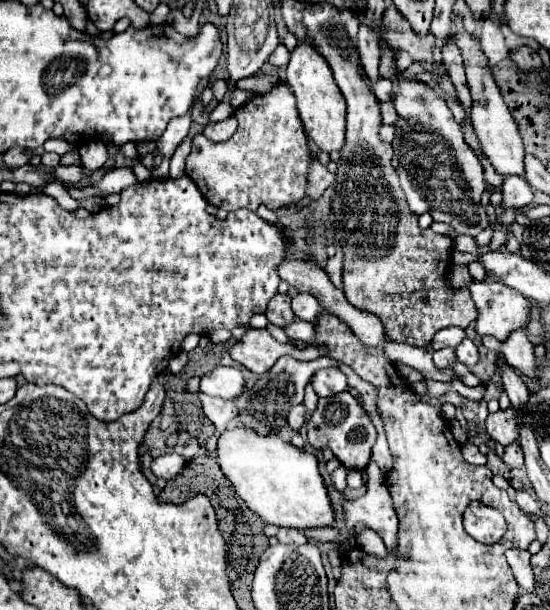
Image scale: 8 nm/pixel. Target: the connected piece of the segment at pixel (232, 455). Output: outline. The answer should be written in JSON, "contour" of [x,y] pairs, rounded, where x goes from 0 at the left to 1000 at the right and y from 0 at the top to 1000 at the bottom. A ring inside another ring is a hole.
{"contour":[[[445,698],[416,702],[395,721],[395,754],[431,813],[485,859],[551,869],[605,856],[605,833],[580,777],[576,751],[511,721],[504,711],[478,715]]]}

